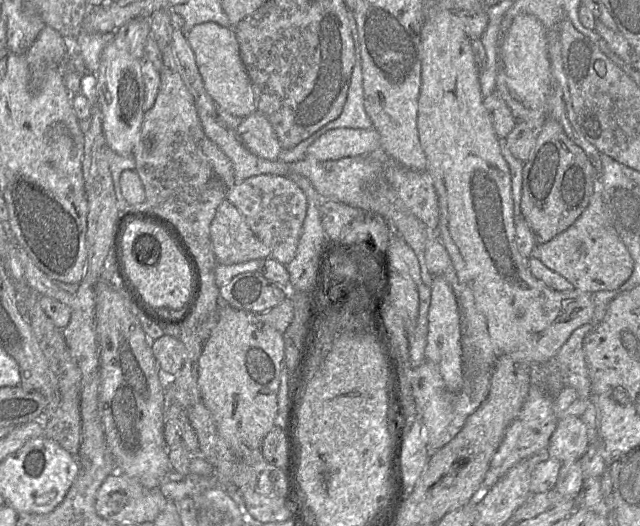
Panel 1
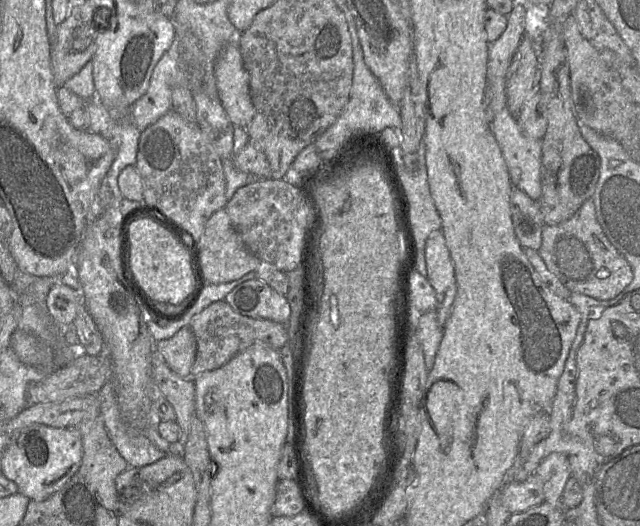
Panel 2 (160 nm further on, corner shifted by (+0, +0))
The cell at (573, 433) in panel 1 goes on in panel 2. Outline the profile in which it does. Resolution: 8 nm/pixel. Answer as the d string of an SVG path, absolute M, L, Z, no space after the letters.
M560 452L547 455L538 465L535 474L543 484L544 502L560 505L565 484L571 476L567 456Z

